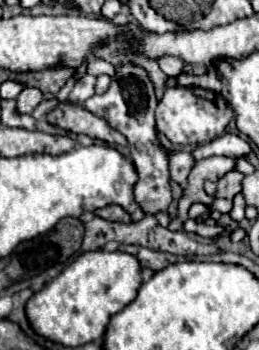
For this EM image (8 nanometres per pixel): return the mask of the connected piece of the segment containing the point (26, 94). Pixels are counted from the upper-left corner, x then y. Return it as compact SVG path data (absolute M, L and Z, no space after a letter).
M24 88L24 90L20 92L20 96L18 96L18 110L30 114L42 100L44 100L44 98L42 98L42 92L38 92L38 90L34 90L34 88Z

